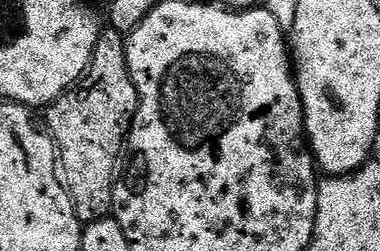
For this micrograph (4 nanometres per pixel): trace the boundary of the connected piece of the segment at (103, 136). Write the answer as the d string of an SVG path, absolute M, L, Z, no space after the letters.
M108 27L102 28L95 43L93 58L89 69L79 84L67 90L65 94L44 110L43 120L49 130L53 144L57 146L57 177L61 180L63 191L75 207L75 215L82 223L101 221L113 211L113 187L119 176L117 160L122 160L123 150L127 145L129 128L137 114L137 88L129 74L127 51L125 50L126 34Z

